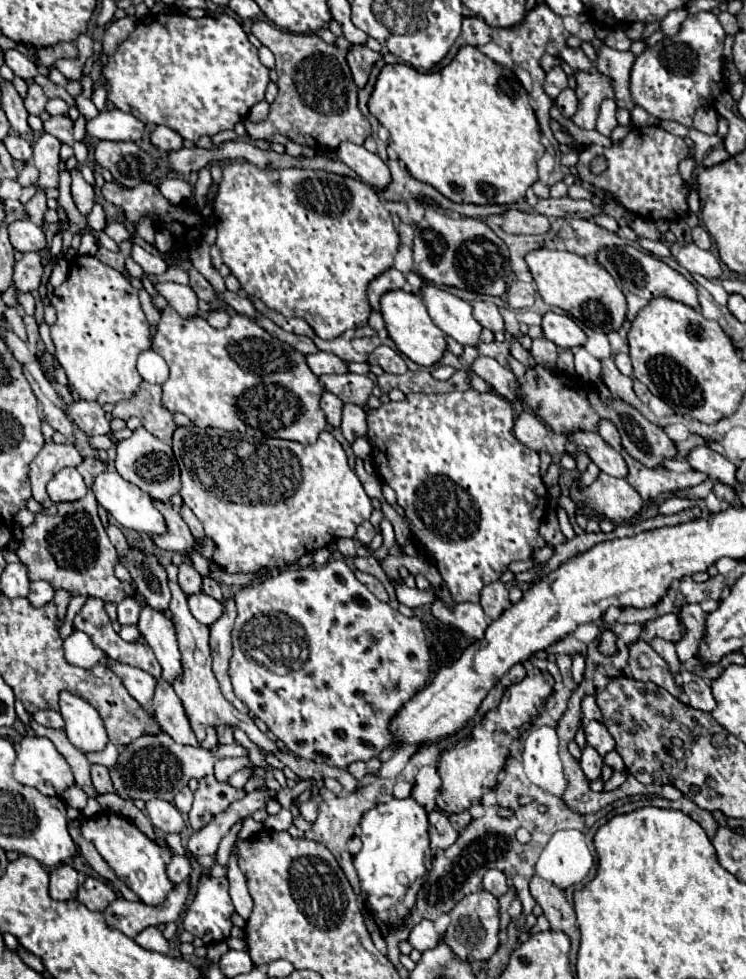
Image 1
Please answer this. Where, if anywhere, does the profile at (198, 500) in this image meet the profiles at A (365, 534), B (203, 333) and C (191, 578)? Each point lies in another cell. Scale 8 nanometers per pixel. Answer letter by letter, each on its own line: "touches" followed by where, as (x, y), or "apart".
A: touches (358, 525)
B: touches (260, 438)
C: apart

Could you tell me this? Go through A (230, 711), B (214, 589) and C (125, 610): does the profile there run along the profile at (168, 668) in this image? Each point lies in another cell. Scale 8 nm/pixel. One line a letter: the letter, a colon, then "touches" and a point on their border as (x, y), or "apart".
A: touches (179, 652)
B: apart
C: touches (141, 608)

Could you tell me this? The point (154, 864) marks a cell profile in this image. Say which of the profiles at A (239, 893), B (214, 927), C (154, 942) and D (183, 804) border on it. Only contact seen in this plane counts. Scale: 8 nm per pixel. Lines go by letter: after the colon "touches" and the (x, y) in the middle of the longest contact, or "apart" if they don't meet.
A: apart
B: apart
C: apart
D: apart

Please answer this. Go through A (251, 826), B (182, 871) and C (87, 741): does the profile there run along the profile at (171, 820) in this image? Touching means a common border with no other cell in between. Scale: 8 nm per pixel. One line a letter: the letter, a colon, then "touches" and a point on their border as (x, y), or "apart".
A: apart
B: apart
C: apart

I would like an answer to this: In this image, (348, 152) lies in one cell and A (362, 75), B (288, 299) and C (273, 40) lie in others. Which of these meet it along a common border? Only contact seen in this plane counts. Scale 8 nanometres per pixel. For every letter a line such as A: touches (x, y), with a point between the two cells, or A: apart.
A: apart
B: touches (367, 183)
C: touches (348, 141)

